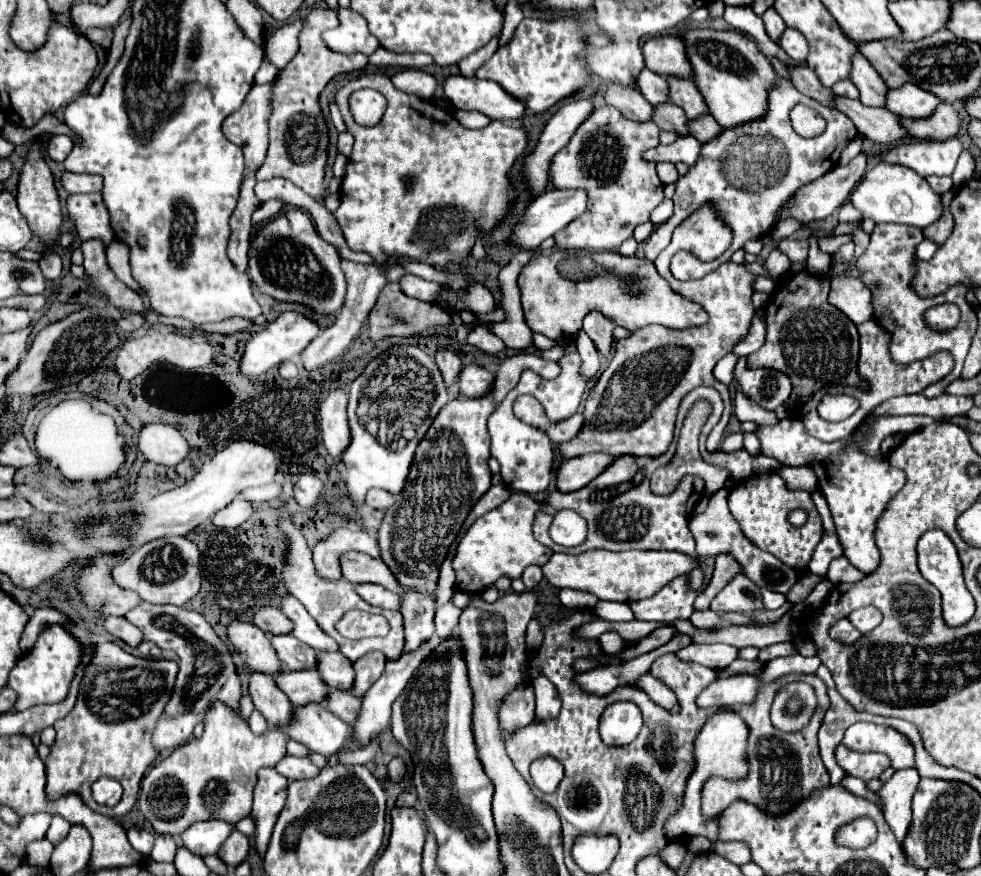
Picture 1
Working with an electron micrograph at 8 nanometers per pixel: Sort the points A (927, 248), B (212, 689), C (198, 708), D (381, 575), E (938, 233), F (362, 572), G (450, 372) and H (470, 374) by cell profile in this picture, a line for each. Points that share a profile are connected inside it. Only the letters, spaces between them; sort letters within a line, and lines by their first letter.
A
B C
D F
E
G
H

